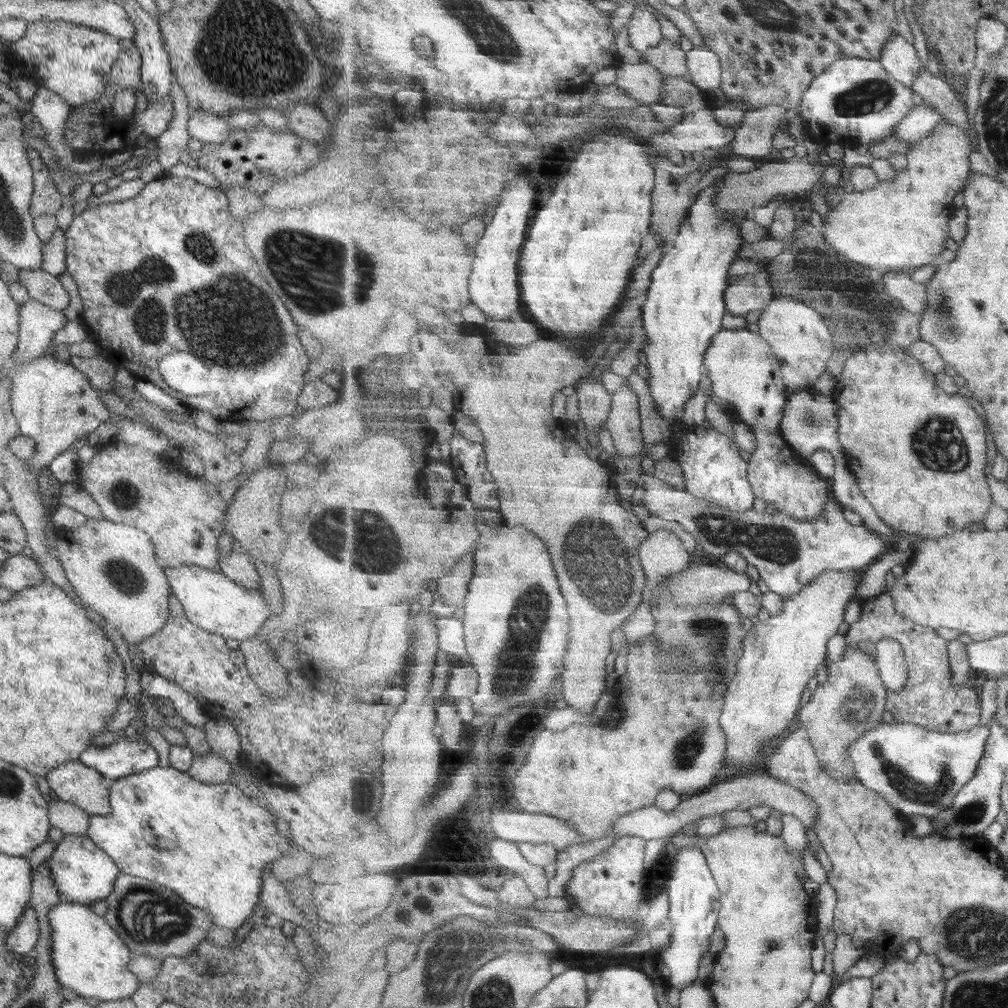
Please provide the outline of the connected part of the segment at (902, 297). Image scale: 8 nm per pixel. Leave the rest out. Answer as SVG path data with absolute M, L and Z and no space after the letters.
M887 272L881 275L883 275L881 283L887 284L885 292L891 294L901 308L919 316L927 311L928 294L925 283L915 282L907 273Z

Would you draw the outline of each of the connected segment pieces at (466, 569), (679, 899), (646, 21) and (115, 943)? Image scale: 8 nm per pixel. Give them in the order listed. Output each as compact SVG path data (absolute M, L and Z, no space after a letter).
M468 552L468 554L460 558L460 562L455 564L451 574L439 582L439 592L443 594L443 598L449 604L459 606L459 608L465 606L465 596L467 596L465 590L467 590L467 584L470 584L469 580L474 576L474 564L474 552L471 552L471 554Z
M695 844L685 846L675 852L675 864L667 878L669 896L668 918L672 921L670 946L659 952L659 958L671 971L668 980L671 987L683 990L694 986L704 954L709 950L709 938L717 930L722 909L722 891L711 872L706 854Z
M637 8L633 13L627 29L631 47L642 54L641 59L643 60L645 60L643 54L646 50L659 46L664 40L663 34L661 34L661 26L659 26L658 14L653 9L639 10Z
M63 901L47 911L50 926L49 942L51 966L56 980L83 999L112 1002L130 998L139 984L128 970L130 950L106 923L87 905Z

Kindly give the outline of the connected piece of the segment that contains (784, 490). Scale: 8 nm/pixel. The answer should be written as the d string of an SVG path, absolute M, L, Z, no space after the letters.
M723 328L714 336L710 348L707 349L704 366L712 382L714 396L731 403L738 412L738 418L752 428L758 440L758 449L748 459L748 478L756 498L766 500L775 506L777 512L787 514L799 522L813 522L819 518L822 512L825 512L826 502L835 501L833 481L821 476L810 463L810 459L794 451L781 436L781 418L786 411L789 394L782 377L782 365L774 353L774 347L759 332Z

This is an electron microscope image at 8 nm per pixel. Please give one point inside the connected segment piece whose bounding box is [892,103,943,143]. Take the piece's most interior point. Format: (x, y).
(925, 119)

